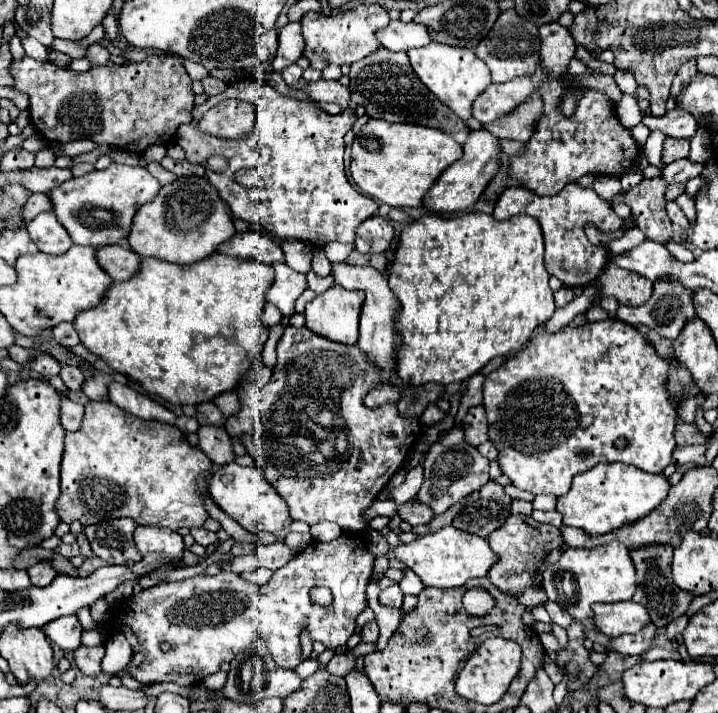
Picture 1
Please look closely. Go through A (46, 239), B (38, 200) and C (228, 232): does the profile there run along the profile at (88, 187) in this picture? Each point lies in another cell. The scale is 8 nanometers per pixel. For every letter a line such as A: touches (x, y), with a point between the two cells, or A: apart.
A: touches (63, 226)
B: touches (51, 201)
C: touches (138, 210)

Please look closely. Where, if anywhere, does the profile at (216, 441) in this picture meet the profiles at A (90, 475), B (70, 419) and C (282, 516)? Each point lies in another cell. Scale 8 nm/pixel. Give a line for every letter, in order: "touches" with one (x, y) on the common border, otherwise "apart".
A: touches (206, 455)
B: apart
C: touches (225, 463)

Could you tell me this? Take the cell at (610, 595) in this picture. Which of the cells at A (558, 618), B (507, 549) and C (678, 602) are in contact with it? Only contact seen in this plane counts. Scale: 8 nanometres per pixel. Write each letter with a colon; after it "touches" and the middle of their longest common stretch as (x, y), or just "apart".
A: touches (562, 608)
B: touches (551, 565)
C: touches (635, 574)

